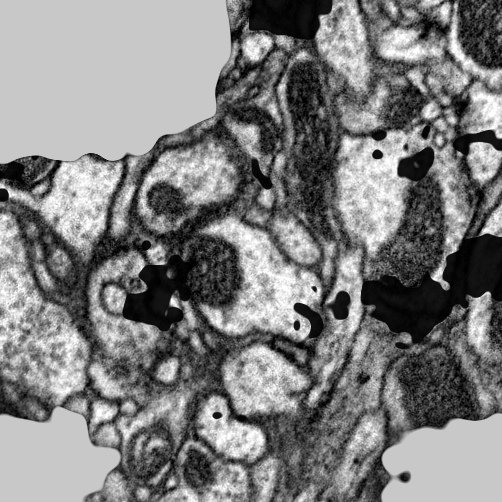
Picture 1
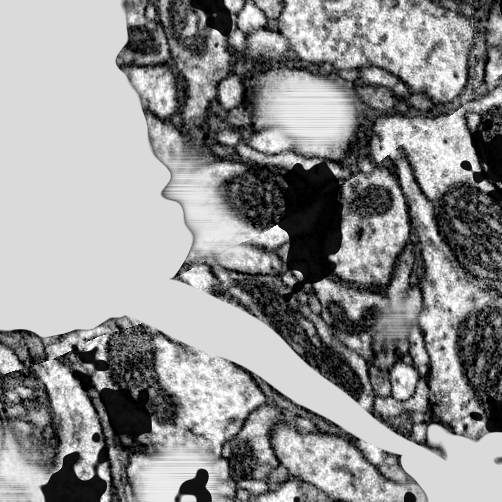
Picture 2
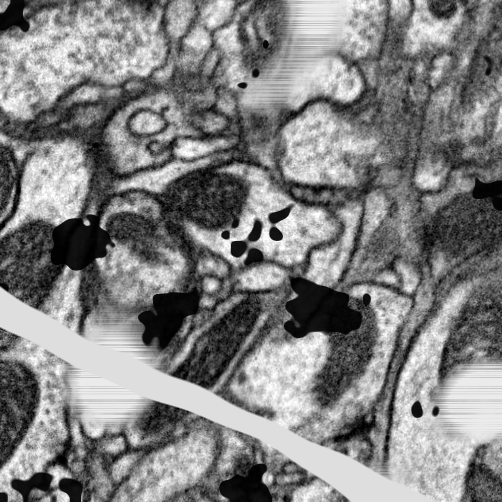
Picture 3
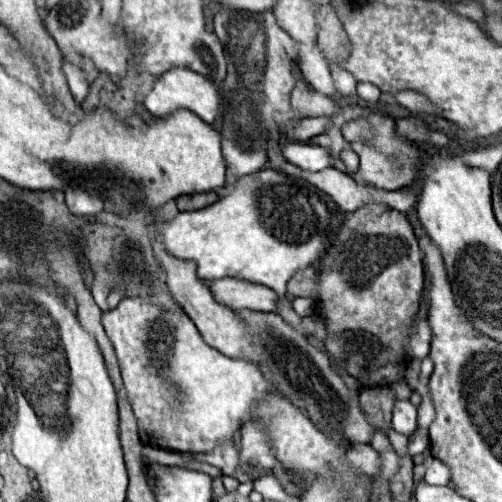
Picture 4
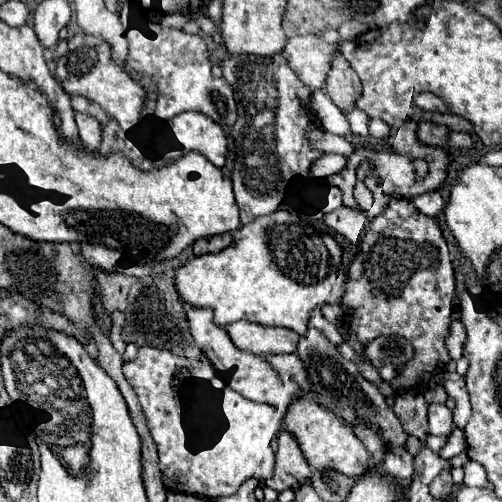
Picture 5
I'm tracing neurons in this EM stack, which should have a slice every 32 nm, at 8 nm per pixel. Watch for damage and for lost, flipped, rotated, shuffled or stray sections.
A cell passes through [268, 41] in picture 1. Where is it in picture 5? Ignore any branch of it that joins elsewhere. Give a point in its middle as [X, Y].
[440, 416]

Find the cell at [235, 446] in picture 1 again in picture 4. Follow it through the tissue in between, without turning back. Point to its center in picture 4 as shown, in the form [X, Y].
[180, 89]

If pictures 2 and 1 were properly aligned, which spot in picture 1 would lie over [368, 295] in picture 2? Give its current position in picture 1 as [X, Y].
[231, 133]

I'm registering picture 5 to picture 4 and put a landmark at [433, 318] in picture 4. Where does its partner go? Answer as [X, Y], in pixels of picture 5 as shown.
[465, 320]

